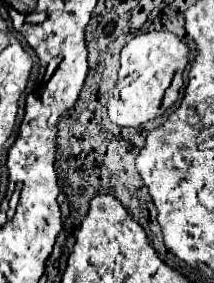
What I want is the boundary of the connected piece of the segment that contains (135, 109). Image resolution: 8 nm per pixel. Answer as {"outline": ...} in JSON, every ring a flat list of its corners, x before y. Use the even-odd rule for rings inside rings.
{"outline":[[150,31,130,39,122,49,116,89,108,101,110,121,120,127,138,127,160,117,176,103,186,65,188,47,170,31]]}

